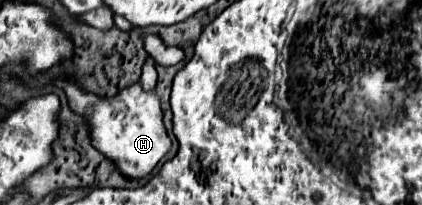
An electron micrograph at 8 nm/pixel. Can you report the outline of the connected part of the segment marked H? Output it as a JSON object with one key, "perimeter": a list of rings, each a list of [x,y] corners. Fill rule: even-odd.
{"perimeter":[[[56,82],[64,88],[70,108],[86,118],[92,132],[92,144],[104,156],[116,162],[116,168],[126,178],[142,178],[154,170],[154,166],[170,150],[170,138],[162,124],[160,100],[154,92],[142,90],[140,84],[132,84],[114,98],[98,98],[94,94],[84,94],[70,82]]]}

